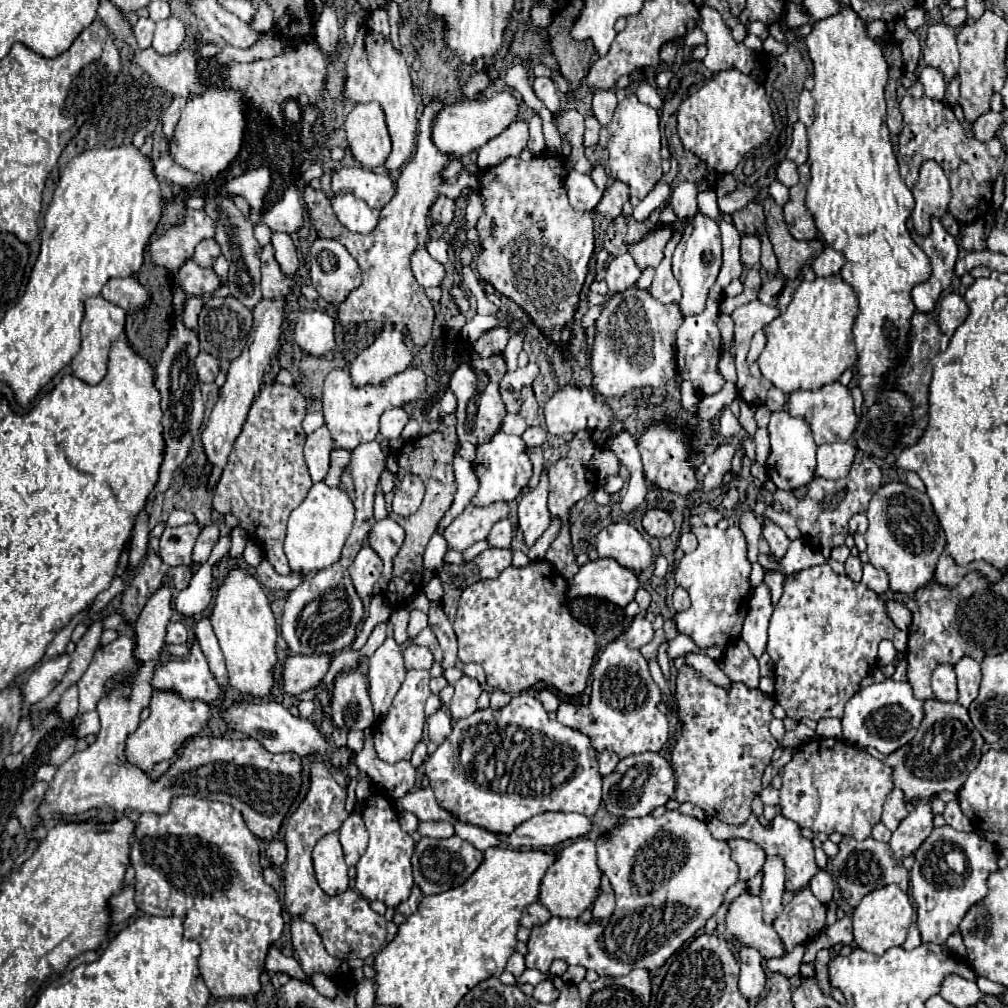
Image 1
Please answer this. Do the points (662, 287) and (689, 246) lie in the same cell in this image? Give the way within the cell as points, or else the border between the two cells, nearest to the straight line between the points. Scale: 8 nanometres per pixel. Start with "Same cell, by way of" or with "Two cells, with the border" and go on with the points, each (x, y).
Two cells, with the border (679, 305), (682, 298), (682, 290), (672, 273), (672, 255), (676, 245), (682, 238), (684, 229)

